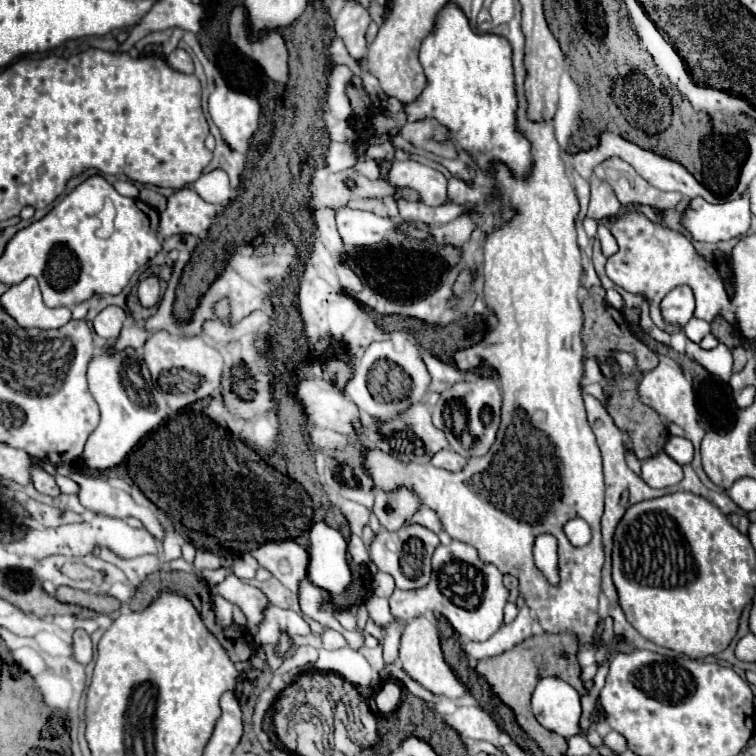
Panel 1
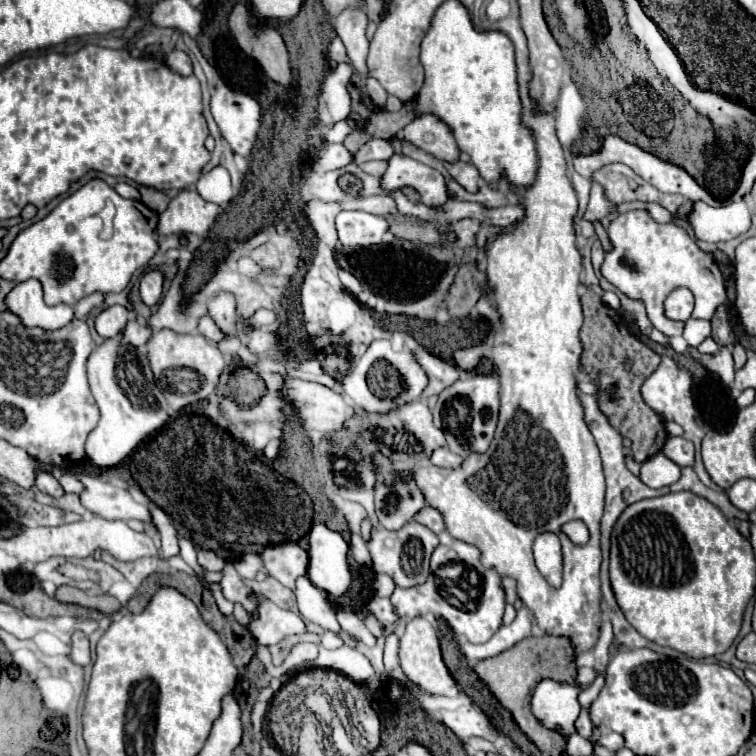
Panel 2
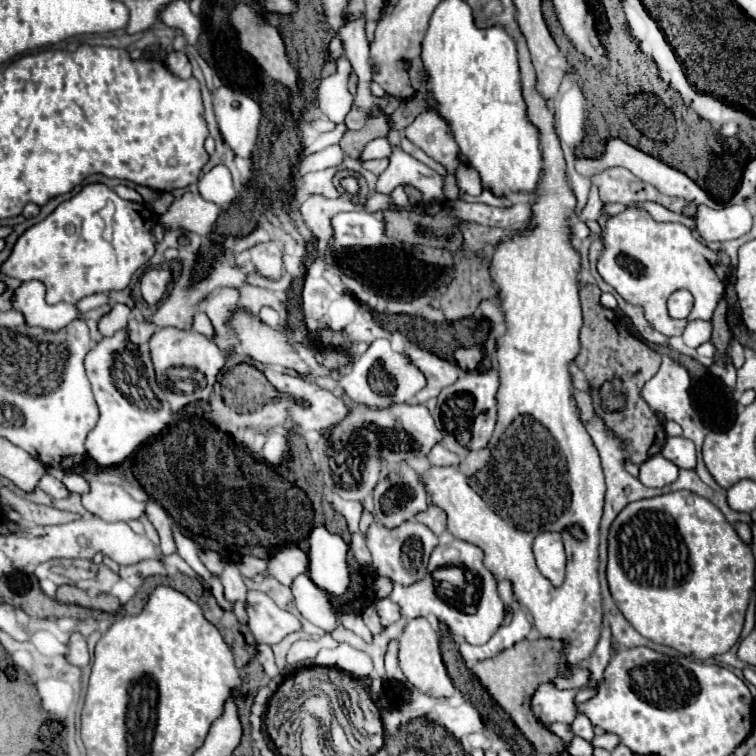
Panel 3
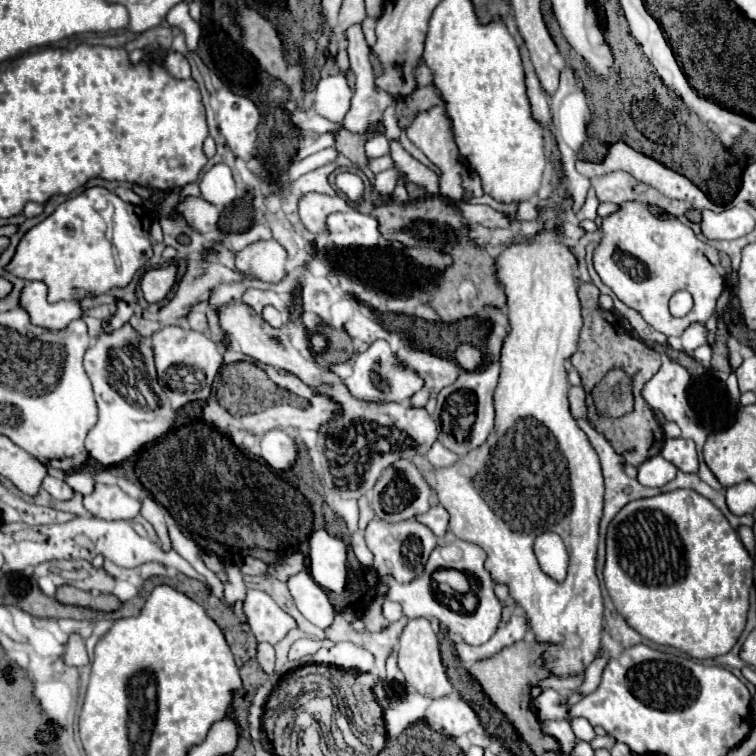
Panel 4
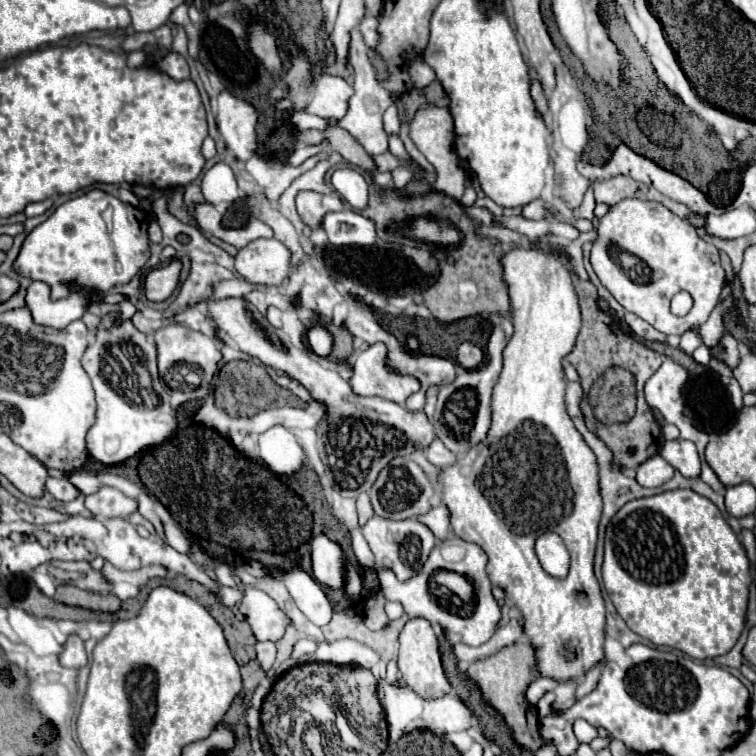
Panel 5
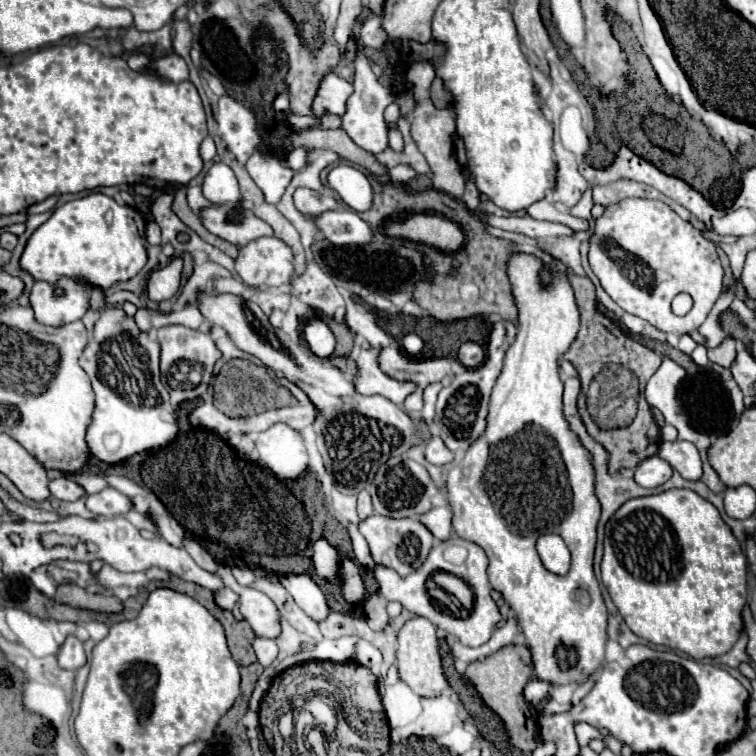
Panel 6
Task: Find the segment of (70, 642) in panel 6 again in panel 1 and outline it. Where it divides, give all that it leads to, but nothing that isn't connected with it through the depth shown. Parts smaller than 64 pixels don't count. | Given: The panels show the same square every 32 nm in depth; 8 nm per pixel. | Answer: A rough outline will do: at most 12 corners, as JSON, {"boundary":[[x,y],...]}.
{"boundary":[[84,630],[74,632],[74,660],[92,660],[92,642]]}

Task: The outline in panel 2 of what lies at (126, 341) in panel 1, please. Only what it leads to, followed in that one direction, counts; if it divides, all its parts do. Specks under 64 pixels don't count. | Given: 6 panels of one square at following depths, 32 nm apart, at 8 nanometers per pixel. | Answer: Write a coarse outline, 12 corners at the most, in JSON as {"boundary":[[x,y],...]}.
{"boundary":[[130,320],[124,328],[122,344],[142,346],[148,342],[152,328]]}

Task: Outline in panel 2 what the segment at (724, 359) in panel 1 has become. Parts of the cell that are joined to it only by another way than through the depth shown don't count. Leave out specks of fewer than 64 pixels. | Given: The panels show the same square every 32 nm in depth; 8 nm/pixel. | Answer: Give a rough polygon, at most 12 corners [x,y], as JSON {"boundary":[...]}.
{"boundary":[[692,348],[692,358],[716,372],[726,386],[734,382],[734,362],[728,348],[714,356],[700,356]]}

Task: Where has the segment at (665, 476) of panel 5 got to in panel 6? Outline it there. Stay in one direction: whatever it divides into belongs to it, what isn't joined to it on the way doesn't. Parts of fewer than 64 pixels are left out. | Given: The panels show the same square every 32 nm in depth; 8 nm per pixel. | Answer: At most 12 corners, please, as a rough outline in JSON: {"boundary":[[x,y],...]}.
{"boundary":[[658,456],[642,460],[634,480],[656,488],[672,476],[670,464]]}

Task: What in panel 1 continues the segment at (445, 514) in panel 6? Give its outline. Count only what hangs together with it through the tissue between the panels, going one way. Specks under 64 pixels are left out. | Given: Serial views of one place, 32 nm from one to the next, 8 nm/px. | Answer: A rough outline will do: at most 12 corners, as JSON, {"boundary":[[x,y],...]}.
{"boundary":[[420,508],[408,522],[440,532],[440,520],[430,508]]}

